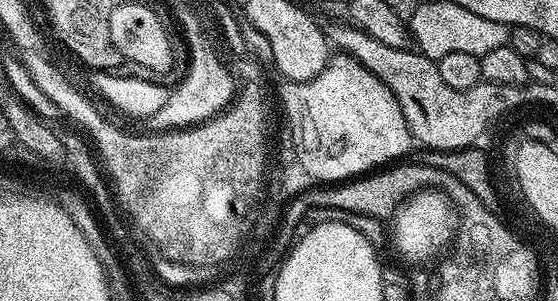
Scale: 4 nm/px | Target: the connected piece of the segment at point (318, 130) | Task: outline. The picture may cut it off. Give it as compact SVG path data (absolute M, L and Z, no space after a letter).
M344 53L334 54L315 78L305 83L289 81L284 85L286 87L281 91L279 103L288 105L288 114L293 115L297 139L301 139L301 159L305 159L305 167L309 167L313 175L321 175L327 185L364 176L382 165L392 164L408 156L405 154L409 151L411 136L407 121L399 109L399 101L395 101L391 89L387 89L387 85L383 85L383 81L379 81L375 73L368 71L351 56Z

